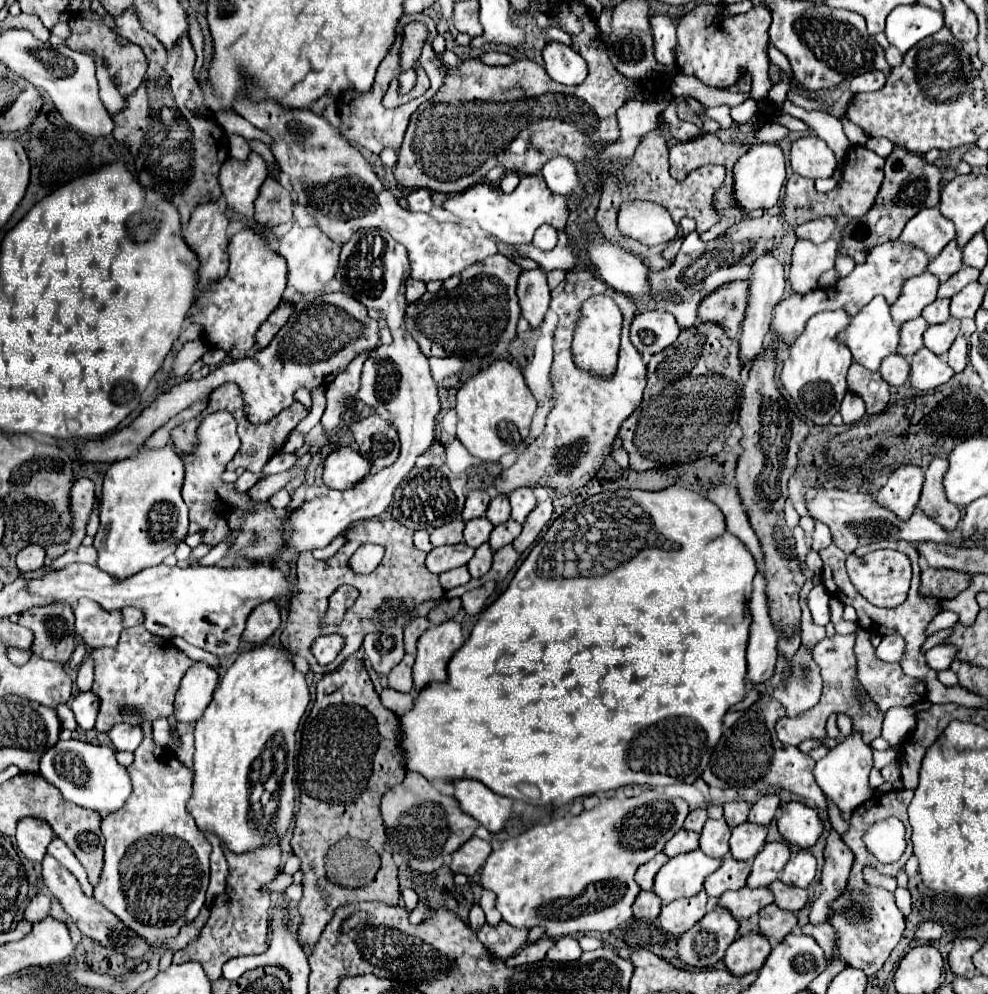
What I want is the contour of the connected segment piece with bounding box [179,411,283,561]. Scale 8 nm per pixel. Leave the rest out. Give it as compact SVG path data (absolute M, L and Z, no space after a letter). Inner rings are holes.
M217 411L213 415L207 415L199 425L197 445L193 447L193 451L179 453L185 465L185 481L181 487L181 497L189 507L189 519L191 519L189 533L203 531L203 543L217 545L235 527L243 525L243 531L229 553L243 553L251 559L265 561L283 543L283 537L279 533L279 517L273 511L267 511L265 505L253 505L245 493L233 491L231 483L219 481L219 475L225 471L225 465L235 457L239 449L239 437L235 429L237 425L231 413Z

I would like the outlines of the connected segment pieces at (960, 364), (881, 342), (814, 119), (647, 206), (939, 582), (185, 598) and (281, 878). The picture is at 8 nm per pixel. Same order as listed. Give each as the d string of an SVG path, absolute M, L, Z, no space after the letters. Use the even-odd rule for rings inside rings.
M959 335L953 341L951 349L947 351L947 363L955 369L955 373L961 373L965 369L965 365L967 365L967 341L963 335Z
M877 295L871 303L867 303L849 323L849 327L839 335L839 341L845 343L851 353L853 361L867 367L869 371L879 371L881 361L897 351L899 345L899 325L891 317L891 305L887 305L883 295Z
M787 103L783 105L783 111L791 117L797 117L801 119L803 123L807 123L815 135L819 135L827 145L829 149L835 153L835 159L839 163L839 169L843 167L843 161L845 161L845 155L847 155L847 149L851 147L847 135L843 133L843 127L841 127L841 120L825 112L812 110L807 111L801 107L795 107L793 103Z
M651 201L623 203L619 209L619 229L643 244L669 242L677 234L677 225L667 209Z
M925 567L921 571L921 595L935 597L939 601L957 597L969 583L969 577L959 571Z
M71 563L61 571L43 573L27 581L27 591L57 601L77 601L81 597L97 601L103 609L123 609L139 605L145 611L145 629L157 637L181 637L187 643L215 655L231 655L239 647L247 615L263 601L289 595L285 575L277 567L167 567L155 565L143 569L127 581L115 581L101 569L85 563Z
M281 872L274 881L266 885L263 889L269 893L283 892L292 882L293 877L291 875Z

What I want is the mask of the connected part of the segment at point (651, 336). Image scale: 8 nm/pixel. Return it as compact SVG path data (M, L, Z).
M661 309L643 311L633 319L631 343L639 353L653 355L669 347L679 337L679 333L681 329L671 313Z

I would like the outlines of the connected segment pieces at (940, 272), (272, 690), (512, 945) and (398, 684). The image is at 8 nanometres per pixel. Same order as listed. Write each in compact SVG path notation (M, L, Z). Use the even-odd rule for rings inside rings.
M957 241L947 243L947 247L943 249L943 253L939 253L939 257L931 259L931 265L927 267L933 275L939 277L941 283L945 283L953 273L957 273L963 267L963 255L961 249L957 245Z
M259 645L239 653L219 681L213 701L195 725L193 795L189 811L197 827L215 833L231 851L243 853L283 837L295 811L295 731L309 705L305 675L295 669L291 653L275 645Z
M501 921L495 927L485 925L477 933L477 937L493 957L499 957L501 961L507 961L517 949L521 949L525 945L527 929L515 929L515 927L507 925L505 921Z
M405 653L401 663L395 665L391 669L391 673L387 675L389 677L389 687L393 687L397 691L403 691L403 693L409 693L413 689L413 663L415 663L415 655Z

